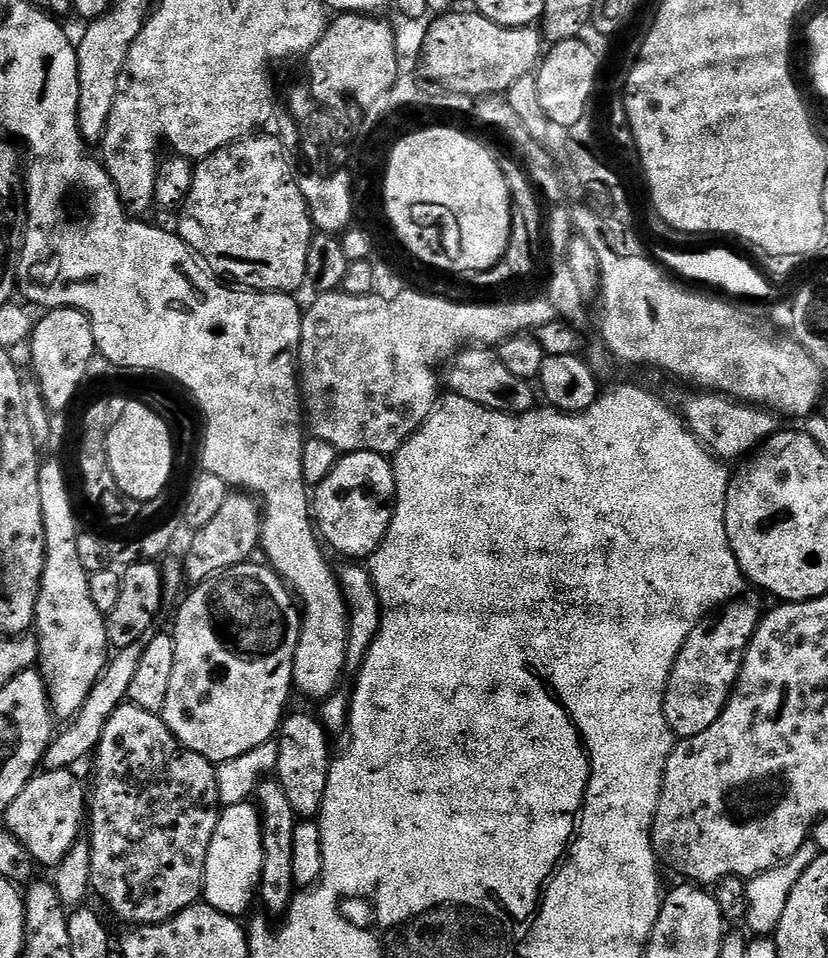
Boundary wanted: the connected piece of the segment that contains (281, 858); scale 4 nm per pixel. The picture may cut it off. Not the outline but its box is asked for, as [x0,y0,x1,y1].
[254,778,298,914]

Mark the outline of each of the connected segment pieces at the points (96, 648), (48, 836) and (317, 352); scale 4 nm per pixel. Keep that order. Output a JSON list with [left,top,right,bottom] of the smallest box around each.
[[34,459,110,722],[2,768,86,870],[297,290,558,455]]

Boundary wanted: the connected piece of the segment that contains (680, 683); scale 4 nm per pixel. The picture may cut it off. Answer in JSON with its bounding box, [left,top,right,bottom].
[664,598,762,738]

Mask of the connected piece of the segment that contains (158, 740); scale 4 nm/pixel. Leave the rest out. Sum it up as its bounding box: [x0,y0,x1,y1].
[87,702,222,926]

